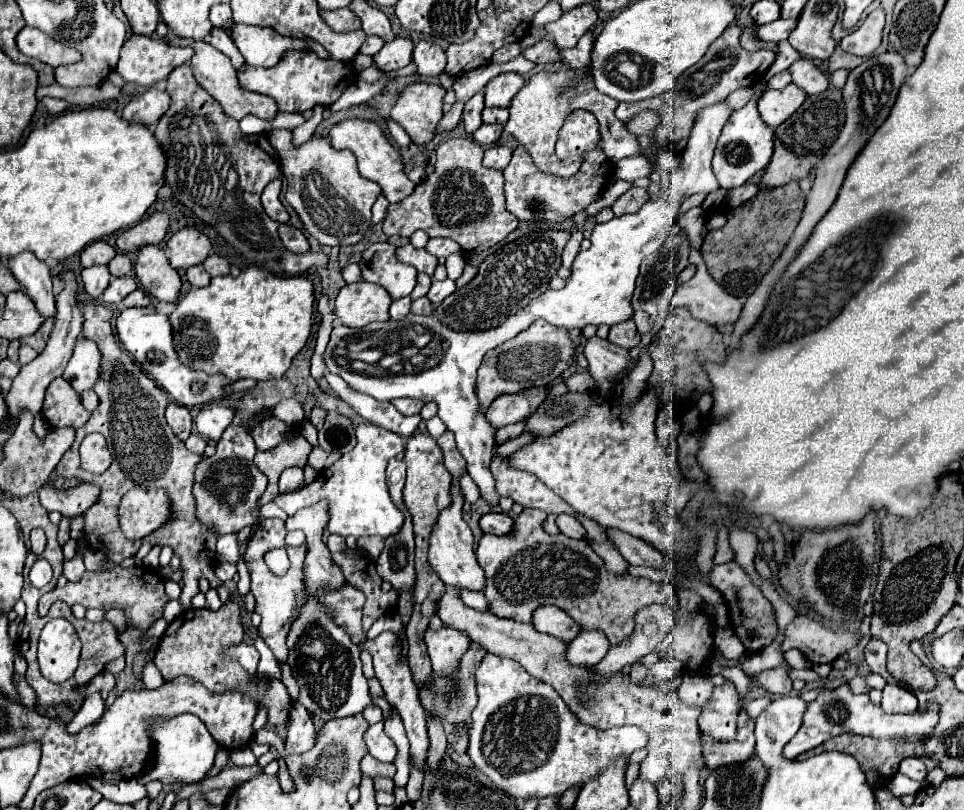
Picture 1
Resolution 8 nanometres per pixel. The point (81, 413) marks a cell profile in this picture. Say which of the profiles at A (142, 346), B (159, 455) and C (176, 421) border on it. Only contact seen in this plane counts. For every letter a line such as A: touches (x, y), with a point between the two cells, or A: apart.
A: apart
B: touches (87, 421)
C: apart

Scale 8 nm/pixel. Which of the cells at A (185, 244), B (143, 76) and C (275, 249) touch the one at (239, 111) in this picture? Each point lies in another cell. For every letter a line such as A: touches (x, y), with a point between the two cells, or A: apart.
A: apart
B: touches (183, 46)
C: touches (212, 95)

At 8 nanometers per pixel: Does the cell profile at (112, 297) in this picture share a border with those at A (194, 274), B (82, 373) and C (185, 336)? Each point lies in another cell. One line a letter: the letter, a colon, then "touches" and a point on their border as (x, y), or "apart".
A: apart
B: apart
C: apart

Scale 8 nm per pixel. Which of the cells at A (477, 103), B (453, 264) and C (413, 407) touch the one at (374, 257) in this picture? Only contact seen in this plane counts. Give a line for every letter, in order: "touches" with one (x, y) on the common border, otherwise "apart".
A: apart
B: apart
C: apart

